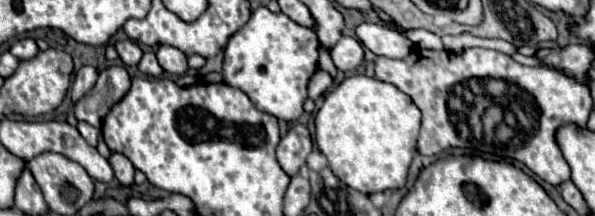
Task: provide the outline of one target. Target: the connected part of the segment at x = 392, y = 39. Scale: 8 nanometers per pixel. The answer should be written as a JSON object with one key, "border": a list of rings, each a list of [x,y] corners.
{"border":[[[365,22],[357,26],[357,38],[377,56],[401,60],[413,50],[413,42],[407,40],[403,34],[373,22]]]}

